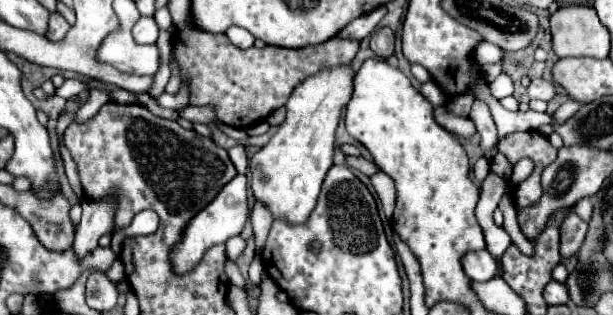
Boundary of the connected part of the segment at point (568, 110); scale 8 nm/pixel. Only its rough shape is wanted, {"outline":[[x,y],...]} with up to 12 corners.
{"outline":[[573,99],[557,109],[555,123],[567,121],[581,107],[579,101]]}

